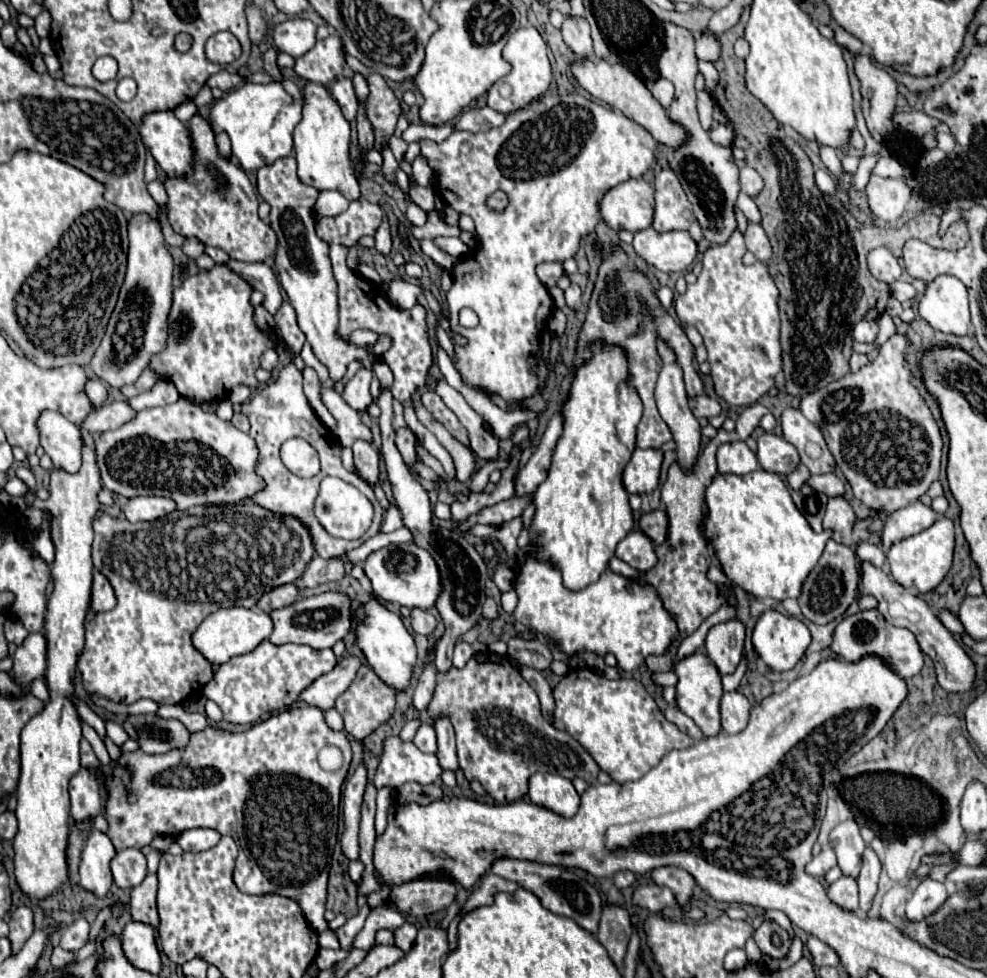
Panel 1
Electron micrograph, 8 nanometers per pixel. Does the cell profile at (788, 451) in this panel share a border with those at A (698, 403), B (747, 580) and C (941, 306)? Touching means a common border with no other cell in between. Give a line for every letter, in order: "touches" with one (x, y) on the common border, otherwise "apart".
A: apart
B: touches (771, 472)
C: apart

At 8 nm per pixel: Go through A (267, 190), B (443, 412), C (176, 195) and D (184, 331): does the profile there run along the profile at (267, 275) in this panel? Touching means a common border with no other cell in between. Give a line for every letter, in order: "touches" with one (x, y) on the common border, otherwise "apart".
A: touches (279, 282)
B: apart
C: touches (246, 261)
D: touches (240, 276)

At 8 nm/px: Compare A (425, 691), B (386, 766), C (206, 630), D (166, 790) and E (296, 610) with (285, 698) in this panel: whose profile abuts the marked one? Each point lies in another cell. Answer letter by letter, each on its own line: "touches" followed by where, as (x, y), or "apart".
A: apart
B: apart
C: touches (245, 652)
D: touches (276, 712)
E: touches (298, 644)

